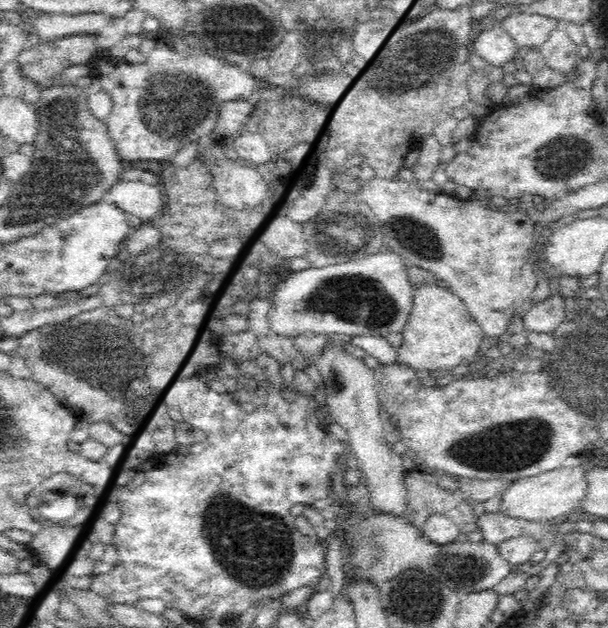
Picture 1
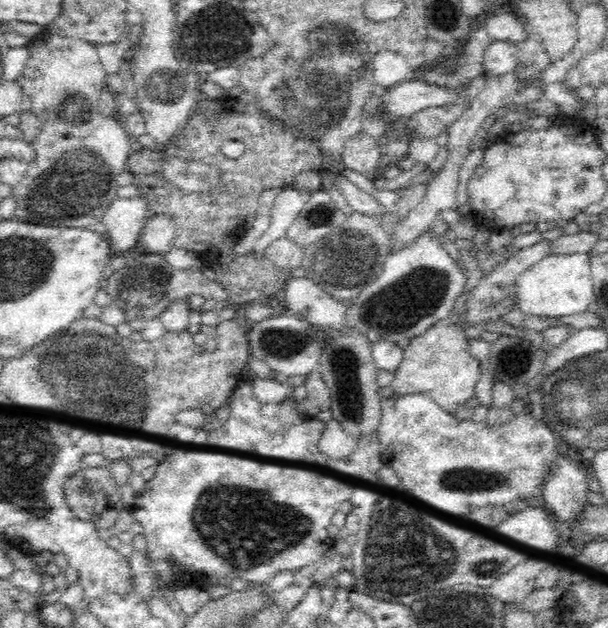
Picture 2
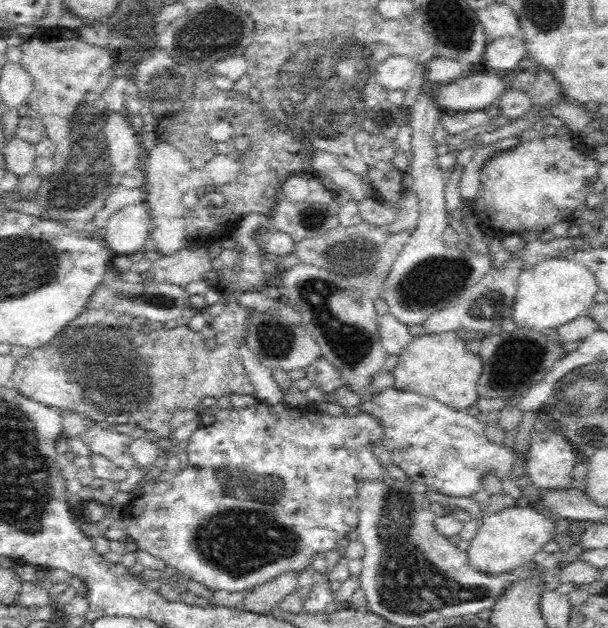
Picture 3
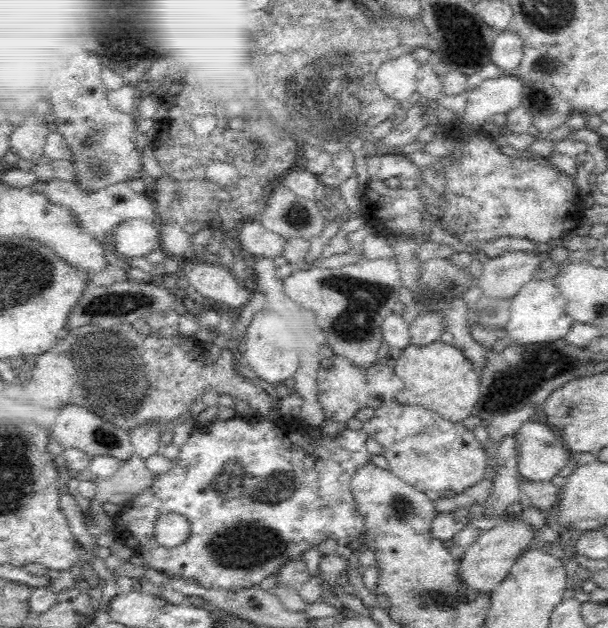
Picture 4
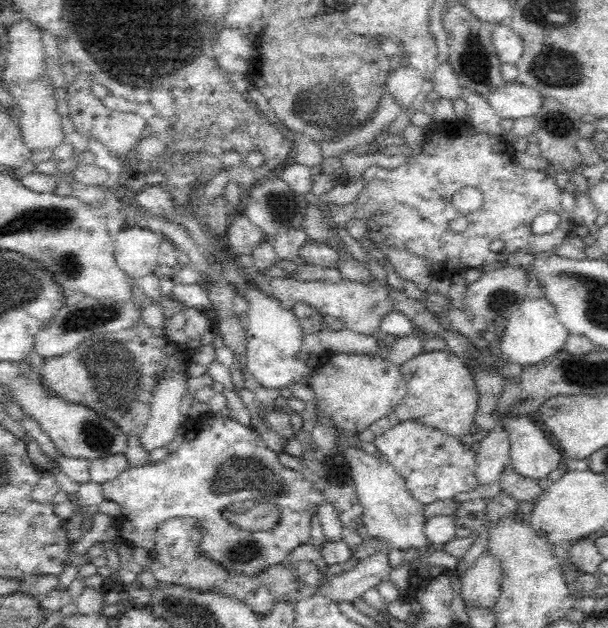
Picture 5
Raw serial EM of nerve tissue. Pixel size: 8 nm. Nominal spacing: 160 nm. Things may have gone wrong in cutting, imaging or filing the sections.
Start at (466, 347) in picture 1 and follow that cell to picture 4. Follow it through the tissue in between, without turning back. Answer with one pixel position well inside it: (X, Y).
(439, 376)

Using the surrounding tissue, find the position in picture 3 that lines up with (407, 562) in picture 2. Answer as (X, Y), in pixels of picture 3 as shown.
(402, 578)

